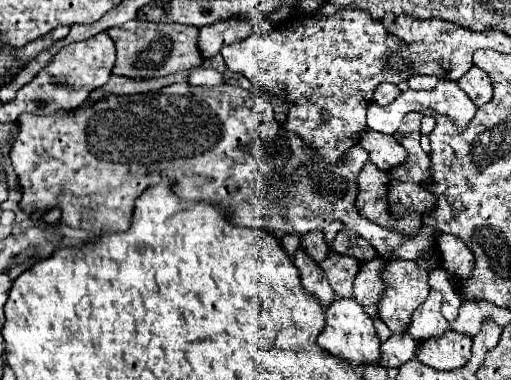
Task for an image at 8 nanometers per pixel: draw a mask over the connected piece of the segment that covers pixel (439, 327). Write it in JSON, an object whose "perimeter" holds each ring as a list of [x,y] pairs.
{"perimeter":[[[431,289],[427,301],[413,313],[413,319],[407,331],[417,343],[423,343],[429,337],[439,337],[449,331],[449,323],[441,315],[441,305],[443,305],[443,293],[437,289]]]}

